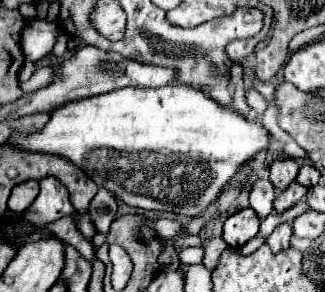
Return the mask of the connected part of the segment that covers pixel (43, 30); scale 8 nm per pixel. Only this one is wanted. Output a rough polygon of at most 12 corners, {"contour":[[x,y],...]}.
{"contour":[[32,20],[22,30],[30,62],[52,54],[58,22]]}

